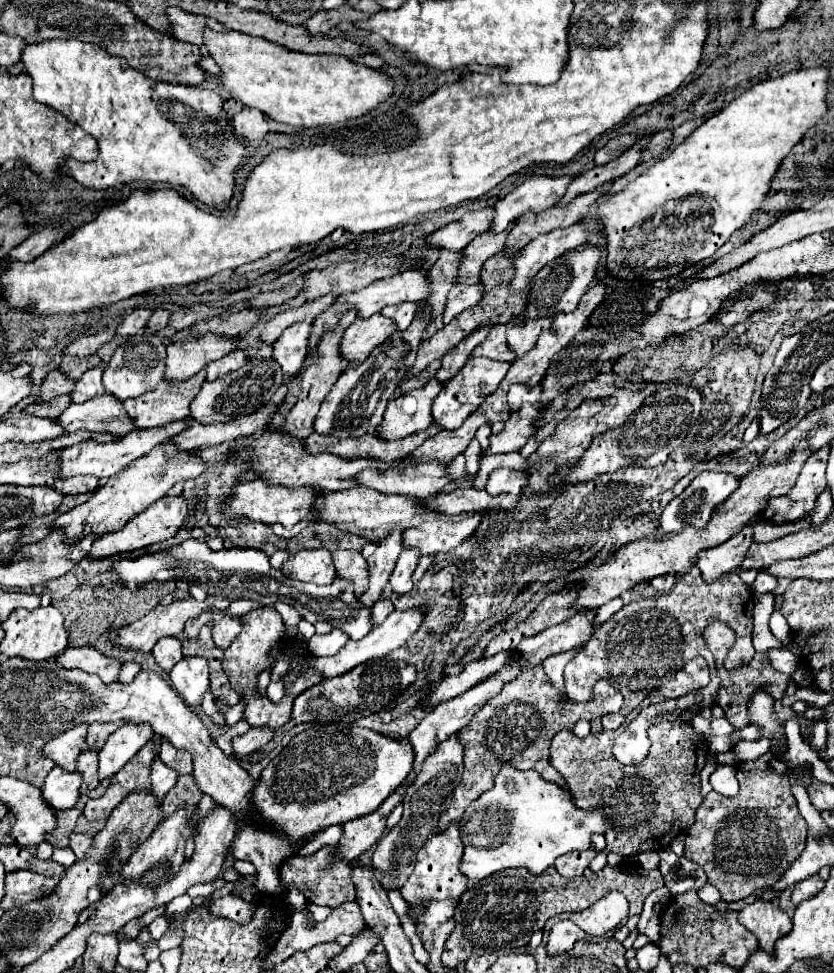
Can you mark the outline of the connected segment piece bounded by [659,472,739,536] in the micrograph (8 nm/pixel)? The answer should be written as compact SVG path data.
M701 472L683 492L681 496L673 498L661 512L659 516L659 532L661 536L667 536L671 532L681 532L687 524L695 528L705 528L707 522L711 520L715 508L723 504L739 486L739 478L727 476L727 472Z

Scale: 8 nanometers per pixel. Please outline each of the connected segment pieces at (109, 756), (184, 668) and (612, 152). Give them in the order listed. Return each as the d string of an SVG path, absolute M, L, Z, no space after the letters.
M125 724L115 734L111 734L105 746L99 750L99 766L97 766L99 780L115 776L151 736L153 732L145 724L141 726Z
M183 658L169 672L173 688L187 706L201 706L203 696L209 690L207 676L207 660L203 658Z
M623 134L623 136L617 136L617 138L611 138L597 154L595 154L595 164L601 166L601 164L607 164L611 160L615 160L617 156L621 156L627 148L631 148L635 144L637 136L635 134Z

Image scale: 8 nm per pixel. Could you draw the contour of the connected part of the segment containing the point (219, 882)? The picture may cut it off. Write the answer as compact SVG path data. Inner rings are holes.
M217 878L215 881L207 884L198 884L190 887L187 890L187 894L193 899L199 896L209 896L215 890L219 890L219 888L223 888L227 882L222 878Z

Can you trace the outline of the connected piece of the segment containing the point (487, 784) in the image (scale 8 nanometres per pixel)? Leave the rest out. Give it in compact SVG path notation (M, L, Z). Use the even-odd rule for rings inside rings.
M543 666L531 668L531 670L523 672L519 678L515 678L513 682L505 684L503 690L497 696L493 696L471 718L471 722L459 732L459 740L461 740L461 744L465 748L463 778L461 778L459 786L453 792L451 804L443 810L443 814L439 818L439 824L437 824L433 834L443 832L443 828L447 828L449 822L461 820L467 806L473 800L477 800L485 790L493 788L495 776L505 764L511 764L511 766L515 766L519 770L537 770L545 780L565 786L563 776L549 764L551 738L559 730L573 728L581 718L593 720L595 716L617 712L621 702L623 702L623 696L607 680L599 680L593 686L589 702L575 704L575 702L567 700L565 704L561 704L561 694L563 692L557 690L551 684L551 680L545 674Z

